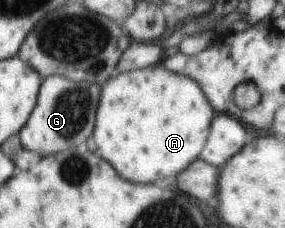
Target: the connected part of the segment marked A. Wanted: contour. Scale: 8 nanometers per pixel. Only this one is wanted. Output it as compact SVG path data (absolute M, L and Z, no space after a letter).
M159 63L137 70L116 73L115 77L103 81L100 89L101 95L99 96L98 115L95 116L95 137L91 137L90 147L95 154L103 158L103 161L110 162L117 173L123 178L126 178L127 181L135 182L136 184L170 182L179 172L189 167L197 155L201 155L199 151L202 151L201 147L205 147L203 145L203 143L206 143L205 137L209 137L207 135L207 131L210 131L209 123L213 123L211 121L211 119L213 119L213 109L211 109L211 105L207 103L207 99L203 97L203 93L201 93L201 89L197 87L194 78L173 73Z

